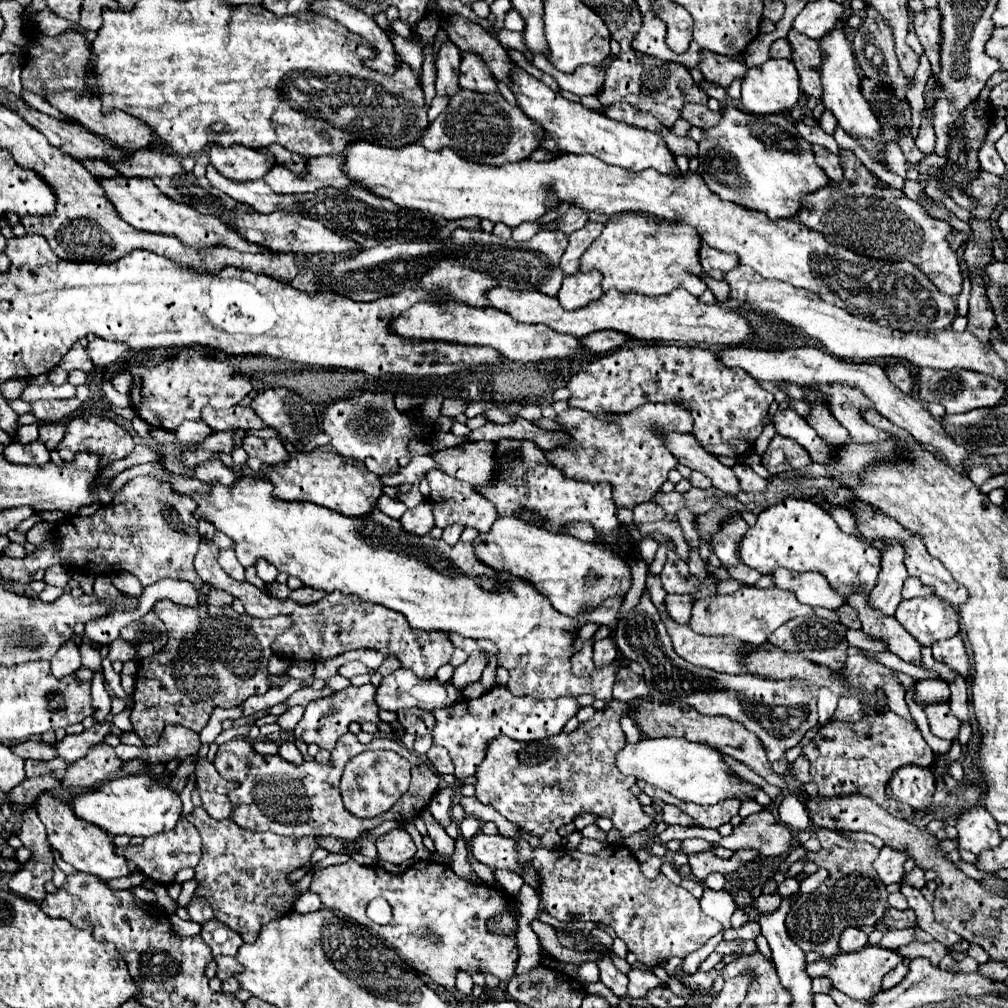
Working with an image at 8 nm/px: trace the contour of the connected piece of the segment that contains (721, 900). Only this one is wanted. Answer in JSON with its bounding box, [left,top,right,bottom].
[700,888,734,928]

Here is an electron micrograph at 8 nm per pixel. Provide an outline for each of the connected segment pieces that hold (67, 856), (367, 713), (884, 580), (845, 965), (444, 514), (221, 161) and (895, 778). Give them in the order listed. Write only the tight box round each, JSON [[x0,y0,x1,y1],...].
[[36,792,128,880],[294,684,390,750],[870,542,908,616],[806,946,902,998],[426,470,500,532],[210,146,272,182],[890,766,936,812]]

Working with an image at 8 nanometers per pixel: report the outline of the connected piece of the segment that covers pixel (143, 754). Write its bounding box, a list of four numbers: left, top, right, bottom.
[140,726,200,762]

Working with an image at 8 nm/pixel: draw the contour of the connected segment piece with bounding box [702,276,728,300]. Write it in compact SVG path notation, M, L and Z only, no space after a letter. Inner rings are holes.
M702 276L704 282L708 284L708 288L712 290L712 294L716 296L716 300L726 300L728 298L728 284L724 280L714 280L708 276Z

